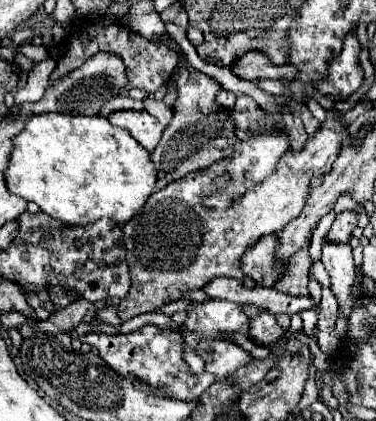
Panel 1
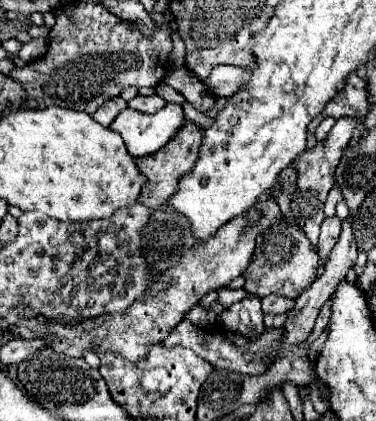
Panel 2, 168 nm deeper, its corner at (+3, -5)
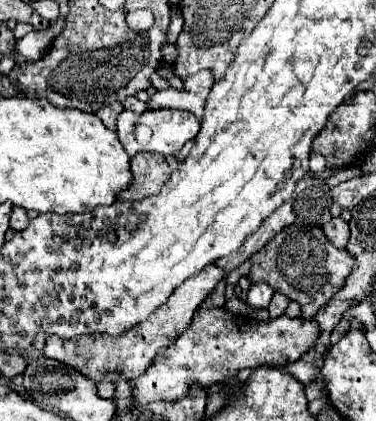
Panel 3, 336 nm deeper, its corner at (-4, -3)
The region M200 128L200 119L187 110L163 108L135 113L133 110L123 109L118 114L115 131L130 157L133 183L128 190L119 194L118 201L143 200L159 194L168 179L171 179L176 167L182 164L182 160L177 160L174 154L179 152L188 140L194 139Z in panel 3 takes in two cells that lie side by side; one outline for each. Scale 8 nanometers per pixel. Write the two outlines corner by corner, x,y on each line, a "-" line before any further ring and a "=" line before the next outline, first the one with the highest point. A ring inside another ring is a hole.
163,108
147,109
146,112
135,113
133,110
123,109
118,114
115,131
129,157
133,157
139,152
152,152
167,156
179,152
188,140
197,136
200,128
200,119
187,110
=
139,152
130,157
132,186
119,194
118,201
136,201
159,194
171,179
173,171
182,164
174,155

